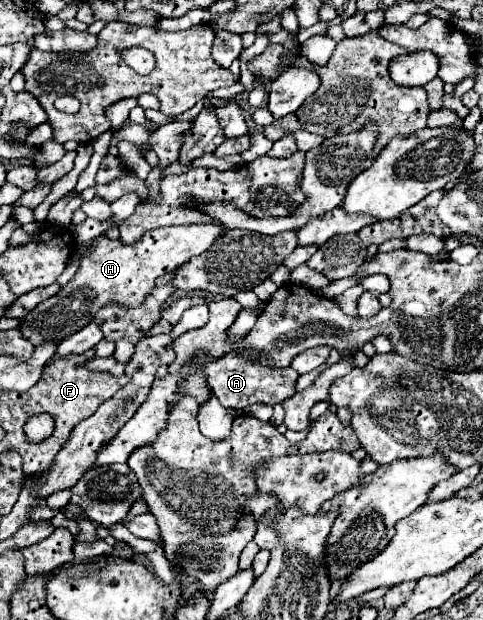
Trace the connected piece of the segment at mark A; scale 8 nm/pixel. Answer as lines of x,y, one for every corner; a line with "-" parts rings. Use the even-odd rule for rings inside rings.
234,351
234,355
226,355
210,365
206,365
208,385
224,407
244,409
254,403
276,405
276,403
290,399
296,393
296,381
300,375
292,367
268,369
268,367
262,367
260,363
250,361
250,355
254,355
254,353
252,351

